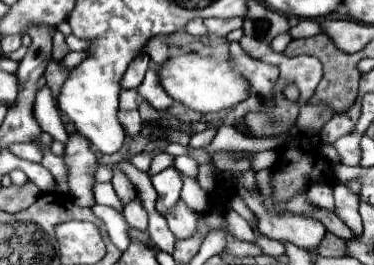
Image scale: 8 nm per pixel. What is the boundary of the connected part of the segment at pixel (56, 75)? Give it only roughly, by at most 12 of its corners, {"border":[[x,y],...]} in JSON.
{"border":[[55,60],[45,70],[45,80],[57,98],[59,86],[67,80],[71,70],[61,68]]}

